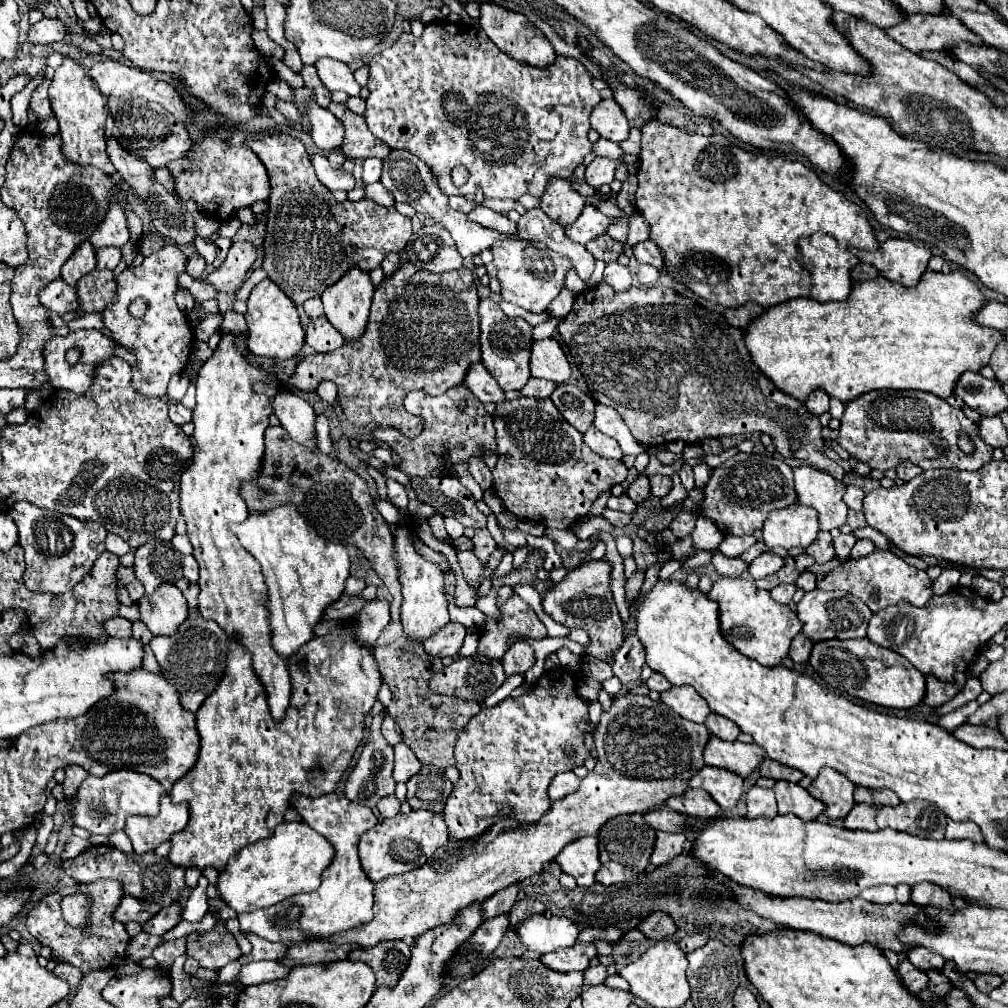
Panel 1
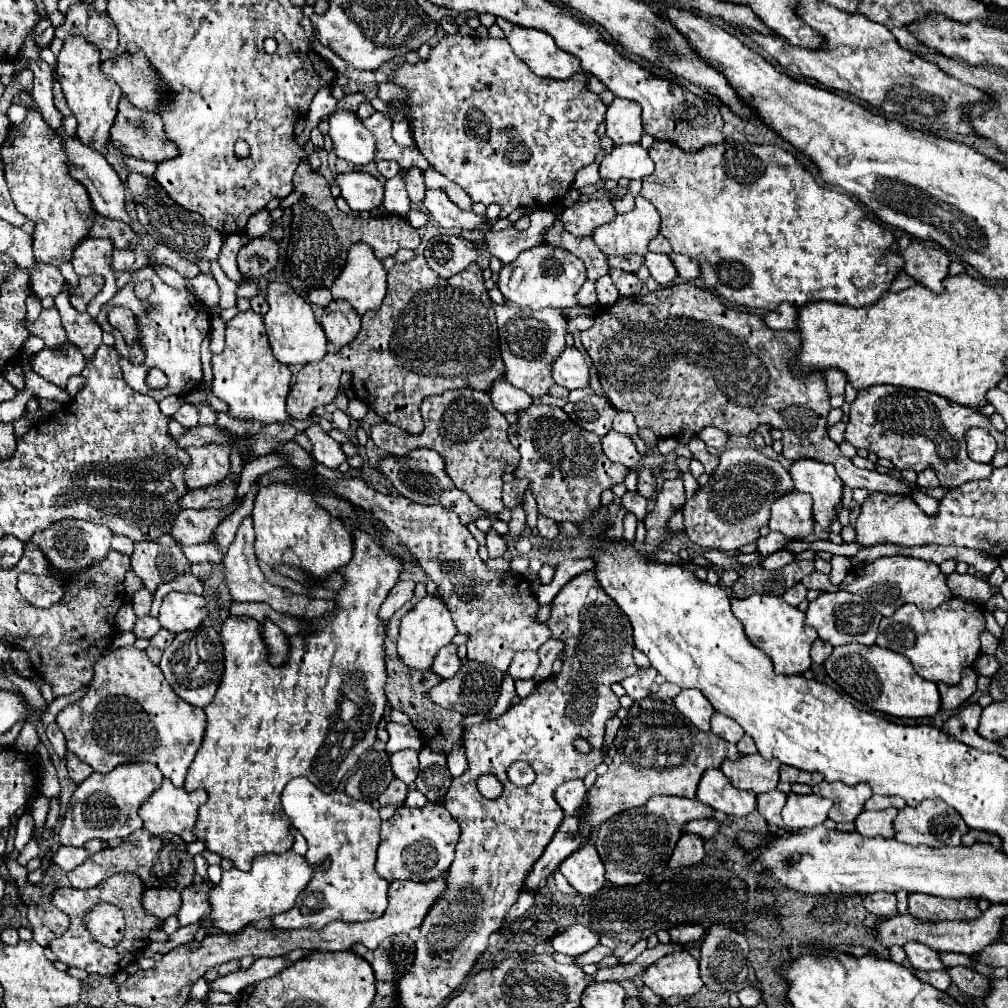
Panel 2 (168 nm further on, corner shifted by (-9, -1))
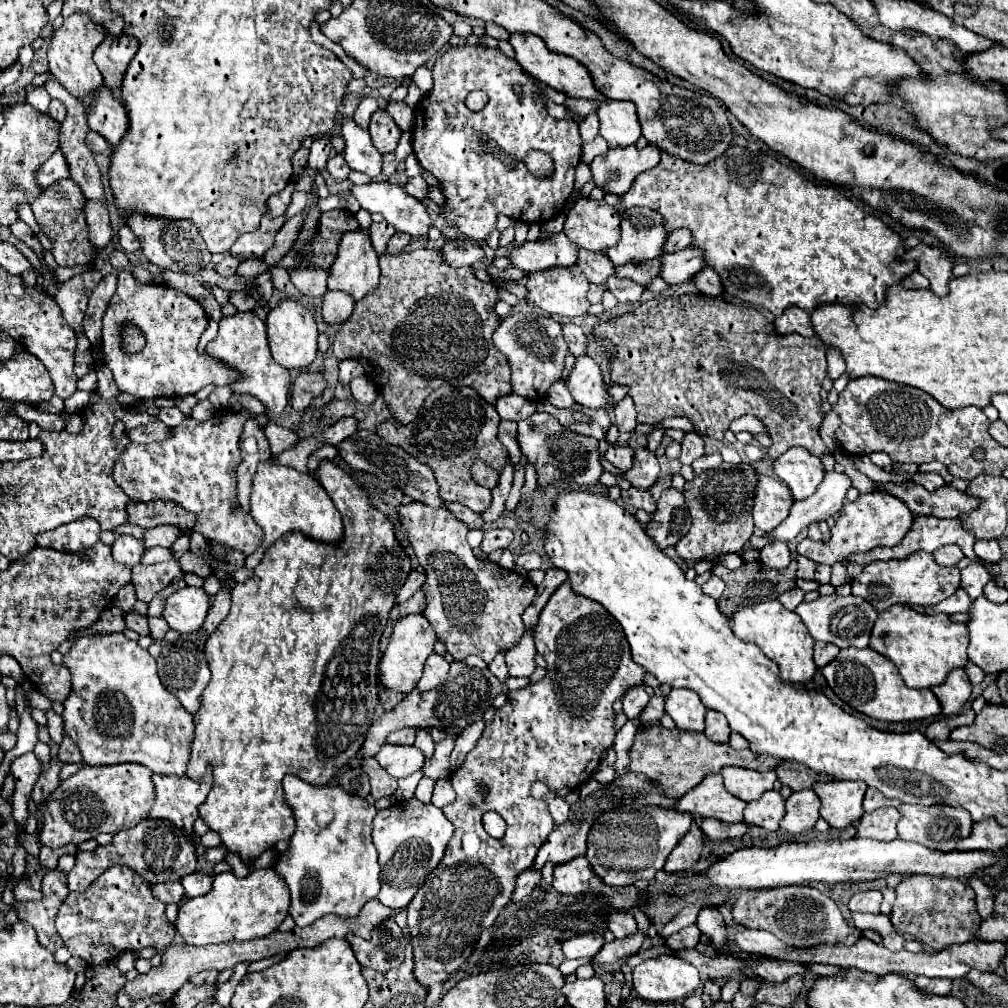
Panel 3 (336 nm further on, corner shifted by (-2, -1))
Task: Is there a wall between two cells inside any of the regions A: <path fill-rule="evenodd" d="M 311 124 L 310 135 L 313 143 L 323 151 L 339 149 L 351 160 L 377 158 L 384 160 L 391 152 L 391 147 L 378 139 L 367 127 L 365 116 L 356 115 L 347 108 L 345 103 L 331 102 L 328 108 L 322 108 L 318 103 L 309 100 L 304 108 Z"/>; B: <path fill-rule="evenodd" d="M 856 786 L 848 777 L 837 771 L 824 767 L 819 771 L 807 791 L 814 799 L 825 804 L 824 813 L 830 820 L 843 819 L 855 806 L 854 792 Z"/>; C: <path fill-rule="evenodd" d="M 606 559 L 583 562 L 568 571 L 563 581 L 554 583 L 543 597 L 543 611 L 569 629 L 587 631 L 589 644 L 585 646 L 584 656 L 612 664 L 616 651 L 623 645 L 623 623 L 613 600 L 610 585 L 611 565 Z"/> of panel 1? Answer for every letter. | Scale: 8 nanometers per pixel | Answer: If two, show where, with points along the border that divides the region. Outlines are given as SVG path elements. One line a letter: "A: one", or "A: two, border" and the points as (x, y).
A: two, border (328, 108), (344, 126), (344, 137), (340, 148)
B: one
C: one

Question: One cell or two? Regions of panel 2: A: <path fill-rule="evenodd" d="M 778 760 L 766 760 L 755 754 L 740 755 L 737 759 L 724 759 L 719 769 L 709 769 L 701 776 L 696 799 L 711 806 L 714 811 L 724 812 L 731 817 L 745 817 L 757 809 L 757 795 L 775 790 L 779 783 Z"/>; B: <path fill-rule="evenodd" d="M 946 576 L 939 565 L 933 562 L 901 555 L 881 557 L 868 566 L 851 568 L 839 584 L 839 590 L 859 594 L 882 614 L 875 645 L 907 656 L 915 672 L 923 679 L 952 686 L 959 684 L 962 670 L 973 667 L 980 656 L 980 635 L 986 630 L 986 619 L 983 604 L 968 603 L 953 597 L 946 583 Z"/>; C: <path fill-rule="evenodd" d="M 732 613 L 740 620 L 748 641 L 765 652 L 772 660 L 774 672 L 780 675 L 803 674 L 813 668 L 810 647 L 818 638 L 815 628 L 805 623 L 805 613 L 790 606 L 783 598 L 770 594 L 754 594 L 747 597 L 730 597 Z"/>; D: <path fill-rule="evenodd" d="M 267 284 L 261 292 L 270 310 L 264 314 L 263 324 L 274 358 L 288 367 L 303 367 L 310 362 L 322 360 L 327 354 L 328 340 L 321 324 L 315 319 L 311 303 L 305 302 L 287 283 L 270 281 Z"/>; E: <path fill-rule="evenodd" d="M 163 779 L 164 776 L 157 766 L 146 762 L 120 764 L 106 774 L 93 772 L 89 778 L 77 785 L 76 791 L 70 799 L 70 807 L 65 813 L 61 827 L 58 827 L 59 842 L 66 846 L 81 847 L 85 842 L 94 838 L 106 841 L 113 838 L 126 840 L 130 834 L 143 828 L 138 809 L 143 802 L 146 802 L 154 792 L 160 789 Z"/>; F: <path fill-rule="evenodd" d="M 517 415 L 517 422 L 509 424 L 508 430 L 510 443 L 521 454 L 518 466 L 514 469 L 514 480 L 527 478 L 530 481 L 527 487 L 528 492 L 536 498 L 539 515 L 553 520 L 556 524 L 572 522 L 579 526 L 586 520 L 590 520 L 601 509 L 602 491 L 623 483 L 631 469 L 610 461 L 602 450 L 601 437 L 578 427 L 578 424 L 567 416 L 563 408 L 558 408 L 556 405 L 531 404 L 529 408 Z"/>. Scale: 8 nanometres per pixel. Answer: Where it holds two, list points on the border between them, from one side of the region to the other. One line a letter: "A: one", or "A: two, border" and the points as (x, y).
A: two, border (718, 769), (735, 787), (751, 790), (757, 794)
B: two, border (953, 597), (931, 610), (921, 609), (914, 603), (903, 603), (891, 615), (883, 617)
C: one
D: one
E: one
F: one

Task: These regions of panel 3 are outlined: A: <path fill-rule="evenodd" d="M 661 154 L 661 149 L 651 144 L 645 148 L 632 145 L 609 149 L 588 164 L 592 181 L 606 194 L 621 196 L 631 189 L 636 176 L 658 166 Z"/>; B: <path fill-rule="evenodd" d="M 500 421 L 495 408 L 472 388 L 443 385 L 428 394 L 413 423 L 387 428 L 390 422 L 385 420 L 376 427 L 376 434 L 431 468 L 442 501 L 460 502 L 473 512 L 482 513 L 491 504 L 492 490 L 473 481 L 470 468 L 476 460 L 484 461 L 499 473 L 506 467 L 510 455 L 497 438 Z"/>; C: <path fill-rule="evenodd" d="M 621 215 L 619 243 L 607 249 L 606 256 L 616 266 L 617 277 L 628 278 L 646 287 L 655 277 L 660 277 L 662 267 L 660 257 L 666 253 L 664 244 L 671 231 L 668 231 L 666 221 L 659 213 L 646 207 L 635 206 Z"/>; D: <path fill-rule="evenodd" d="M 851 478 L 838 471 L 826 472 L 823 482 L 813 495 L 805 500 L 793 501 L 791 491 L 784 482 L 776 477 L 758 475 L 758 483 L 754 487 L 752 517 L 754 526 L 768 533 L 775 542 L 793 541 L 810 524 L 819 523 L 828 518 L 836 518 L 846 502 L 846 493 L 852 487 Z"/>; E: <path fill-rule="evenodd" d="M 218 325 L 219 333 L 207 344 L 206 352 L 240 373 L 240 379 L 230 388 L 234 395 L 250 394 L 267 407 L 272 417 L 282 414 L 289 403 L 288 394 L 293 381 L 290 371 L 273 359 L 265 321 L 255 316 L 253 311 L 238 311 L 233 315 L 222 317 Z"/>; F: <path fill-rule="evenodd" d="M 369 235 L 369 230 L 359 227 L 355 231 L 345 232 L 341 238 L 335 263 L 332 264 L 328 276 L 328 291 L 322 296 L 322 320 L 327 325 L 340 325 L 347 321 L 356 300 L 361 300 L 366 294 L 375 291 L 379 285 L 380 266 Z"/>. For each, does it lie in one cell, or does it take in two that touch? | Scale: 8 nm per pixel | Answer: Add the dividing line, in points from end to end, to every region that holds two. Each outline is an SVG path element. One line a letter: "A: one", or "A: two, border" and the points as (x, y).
A: one
B: one
C: two, border (659, 258), (655, 257), (639, 263), (629, 262), (616, 266)
D: two, border (794, 501), (786, 518), (768, 533)
E: one
F: two, border (328, 291), (342, 290), (355, 300)

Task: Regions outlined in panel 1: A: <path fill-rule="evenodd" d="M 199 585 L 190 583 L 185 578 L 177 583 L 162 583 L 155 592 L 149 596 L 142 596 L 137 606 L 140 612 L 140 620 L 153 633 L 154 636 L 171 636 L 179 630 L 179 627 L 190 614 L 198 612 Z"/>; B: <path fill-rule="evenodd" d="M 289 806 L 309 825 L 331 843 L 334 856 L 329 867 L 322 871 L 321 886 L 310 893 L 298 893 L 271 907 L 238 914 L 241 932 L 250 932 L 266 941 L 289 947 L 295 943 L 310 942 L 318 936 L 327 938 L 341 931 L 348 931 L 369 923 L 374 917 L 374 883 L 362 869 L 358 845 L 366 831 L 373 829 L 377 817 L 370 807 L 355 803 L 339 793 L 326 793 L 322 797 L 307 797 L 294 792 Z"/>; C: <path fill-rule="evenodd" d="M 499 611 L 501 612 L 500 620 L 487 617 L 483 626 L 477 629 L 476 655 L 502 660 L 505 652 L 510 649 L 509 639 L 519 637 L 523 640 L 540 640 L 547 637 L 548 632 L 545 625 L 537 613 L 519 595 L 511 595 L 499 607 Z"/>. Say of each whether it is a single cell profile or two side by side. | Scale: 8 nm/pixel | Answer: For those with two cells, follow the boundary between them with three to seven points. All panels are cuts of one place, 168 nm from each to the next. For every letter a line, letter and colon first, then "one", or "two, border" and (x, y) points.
A: two, border (174, 584), (184, 597), (188, 607), (187, 610), (190, 613)
B: one
C: one

